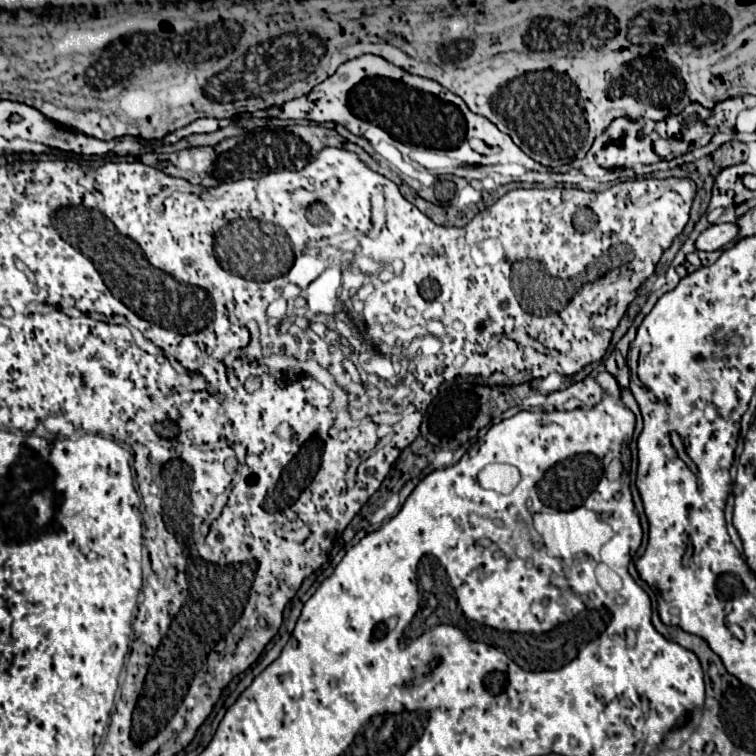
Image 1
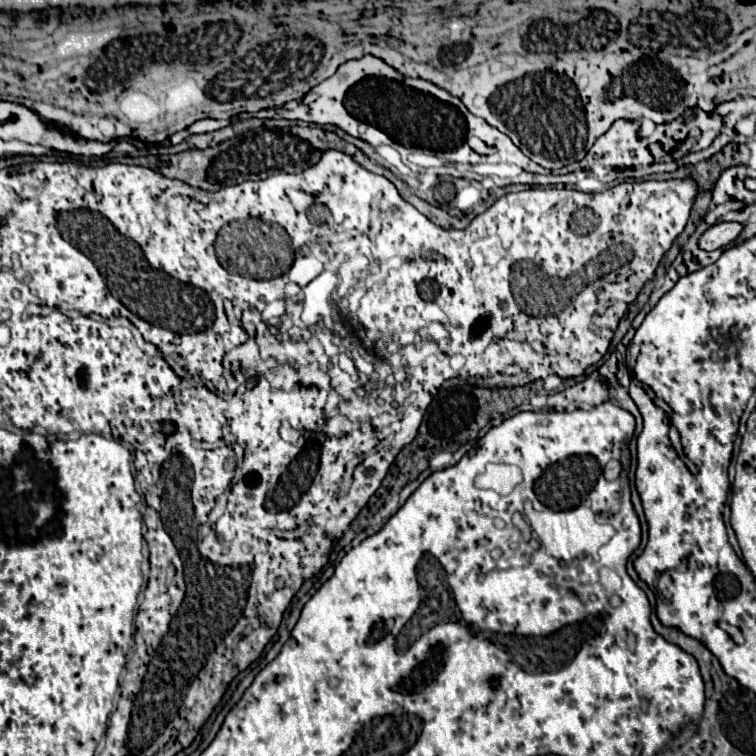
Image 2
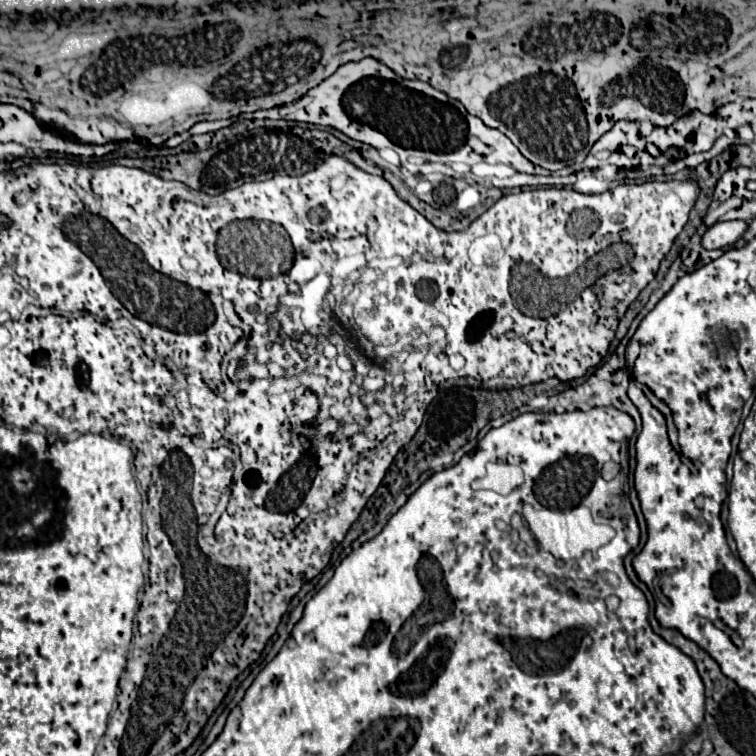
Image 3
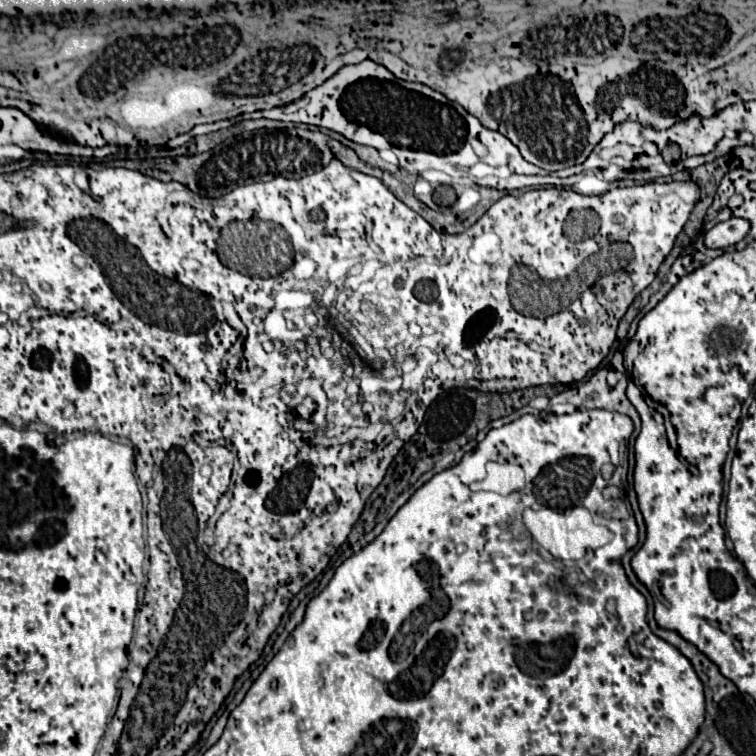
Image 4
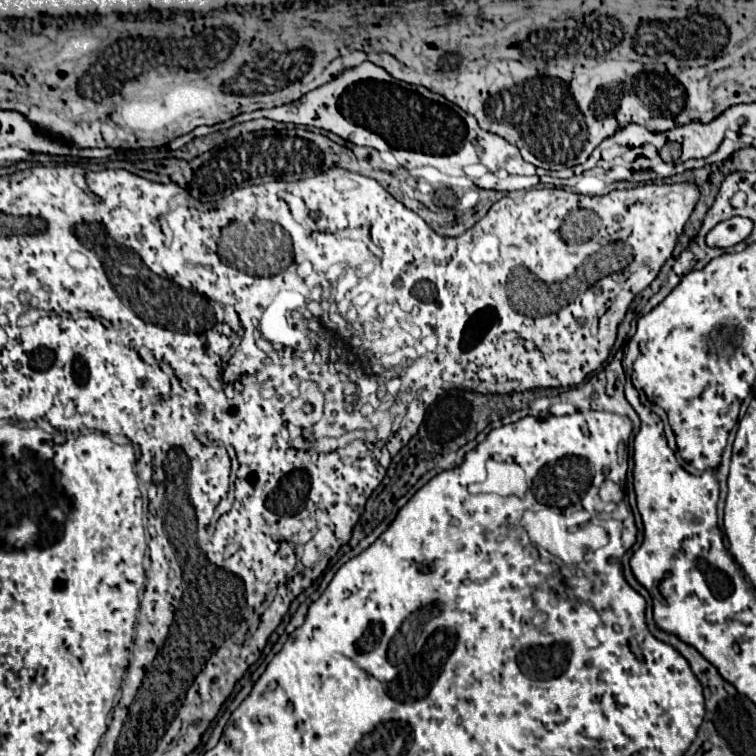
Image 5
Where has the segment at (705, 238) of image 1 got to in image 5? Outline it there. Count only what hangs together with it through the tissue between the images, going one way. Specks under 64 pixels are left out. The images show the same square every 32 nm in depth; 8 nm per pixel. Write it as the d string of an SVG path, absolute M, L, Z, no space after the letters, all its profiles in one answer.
M734 216L730 220L724 220L720 224L716 224L708 236L706 236L706 244L710 248L732 248L738 242L746 240L752 232L752 222L744 220L740 216Z

